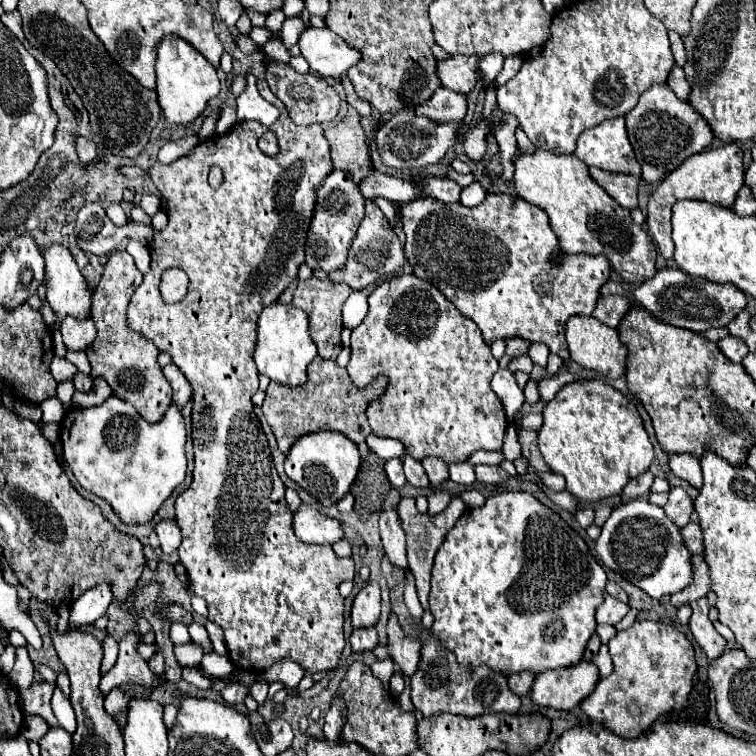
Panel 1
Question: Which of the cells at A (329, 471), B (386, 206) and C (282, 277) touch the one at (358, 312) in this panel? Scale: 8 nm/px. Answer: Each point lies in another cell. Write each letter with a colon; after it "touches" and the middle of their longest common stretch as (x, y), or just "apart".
A: apart
B: apart
C: apart

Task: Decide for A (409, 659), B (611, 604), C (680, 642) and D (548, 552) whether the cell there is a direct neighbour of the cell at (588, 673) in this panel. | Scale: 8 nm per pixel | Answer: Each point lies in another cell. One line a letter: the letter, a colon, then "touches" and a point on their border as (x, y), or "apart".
A: apart
B: apart
C: touches (590, 693)
D: touches (559, 668)

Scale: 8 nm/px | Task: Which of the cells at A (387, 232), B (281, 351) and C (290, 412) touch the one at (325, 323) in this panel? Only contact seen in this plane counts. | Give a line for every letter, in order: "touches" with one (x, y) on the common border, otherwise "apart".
A: touches (341, 282)
B: touches (308, 326)
C: touches (325, 358)

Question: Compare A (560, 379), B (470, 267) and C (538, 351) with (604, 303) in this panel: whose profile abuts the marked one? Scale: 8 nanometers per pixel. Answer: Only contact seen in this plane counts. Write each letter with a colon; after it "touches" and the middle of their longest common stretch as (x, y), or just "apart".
A: apart
B: touches (595, 305)
C: apart

